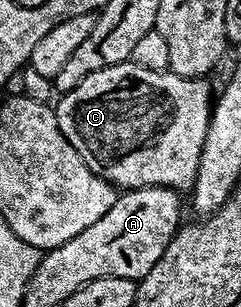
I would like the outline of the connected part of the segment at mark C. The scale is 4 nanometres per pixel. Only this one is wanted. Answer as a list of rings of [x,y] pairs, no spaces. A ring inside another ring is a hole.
[[[130,62],[118,64],[117,66],[109,66],[105,70],[97,70],[93,74],[89,74],[89,78],[85,78],[85,82],[81,82],[73,90],[64,92],[58,97],[59,104],[56,103],[54,105],[57,126],[61,130],[61,134],[65,134],[69,146],[73,146],[73,150],[77,150],[77,154],[81,154],[85,166],[89,166],[89,170],[93,170],[93,174],[97,174],[102,180],[107,181],[108,184],[114,186],[116,189],[174,188],[180,194],[187,194],[195,187],[197,166],[201,162],[201,150],[205,146],[205,134],[209,130],[209,122],[211,121],[213,91],[211,92],[211,88],[207,83],[206,79],[190,80],[170,70],[166,72],[141,70],[141,66]]]

